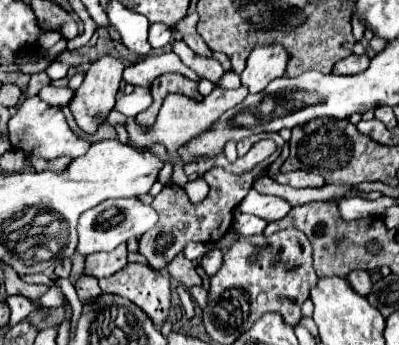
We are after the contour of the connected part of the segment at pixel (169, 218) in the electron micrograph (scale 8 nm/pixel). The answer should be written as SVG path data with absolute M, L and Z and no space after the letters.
M263 133L263 138L273 139L277 145L277 150L271 157L265 160L265 163L257 165L255 169L243 173L243 175L233 175L221 167L213 167L207 171L207 183L209 183L209 195L197 203L191 205L191 201L187 199L185 191L179 185L165 185L163 191L155 197L153 201L153 209L159 213L159 221L157 225L147 231L143 235L143 241L139 239L139 253L143 253L149 261L151 267L165 267L179 251L185 249L187 243L191 241L201 241L201 243L217 243L229 229L233 223L233 209L237 207L237 203L247 195L247 191L253 187L257 175L261 171L267 169L267 165L273 163L281 154L285 141L279 133Z

